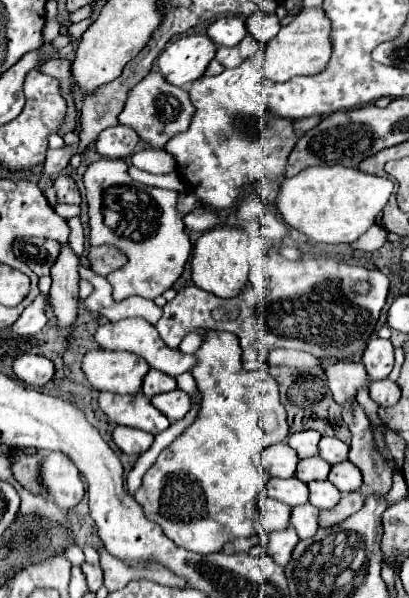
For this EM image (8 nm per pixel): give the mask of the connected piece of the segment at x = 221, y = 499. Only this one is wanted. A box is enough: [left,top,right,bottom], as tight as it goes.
[135,331,287,555]

